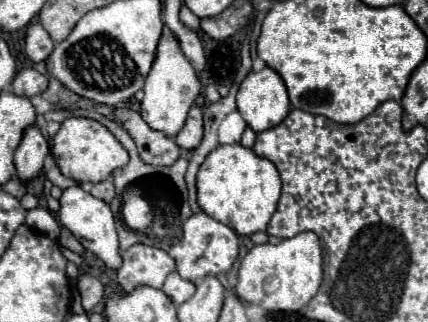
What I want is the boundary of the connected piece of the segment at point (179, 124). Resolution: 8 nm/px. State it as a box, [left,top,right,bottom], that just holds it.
[140,33,200,137]

